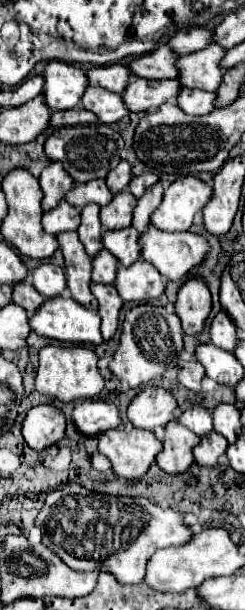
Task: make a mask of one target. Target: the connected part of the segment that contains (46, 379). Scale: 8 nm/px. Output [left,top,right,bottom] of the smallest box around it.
[36,345,104,403]

